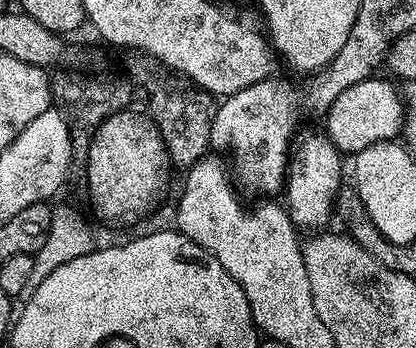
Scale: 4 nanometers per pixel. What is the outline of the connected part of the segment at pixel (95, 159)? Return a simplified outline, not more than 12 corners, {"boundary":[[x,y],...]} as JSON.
{"boundary":[[148,115],[106,116],[87,193],[109,224],[133,224],[169,188],[168,150]]}

